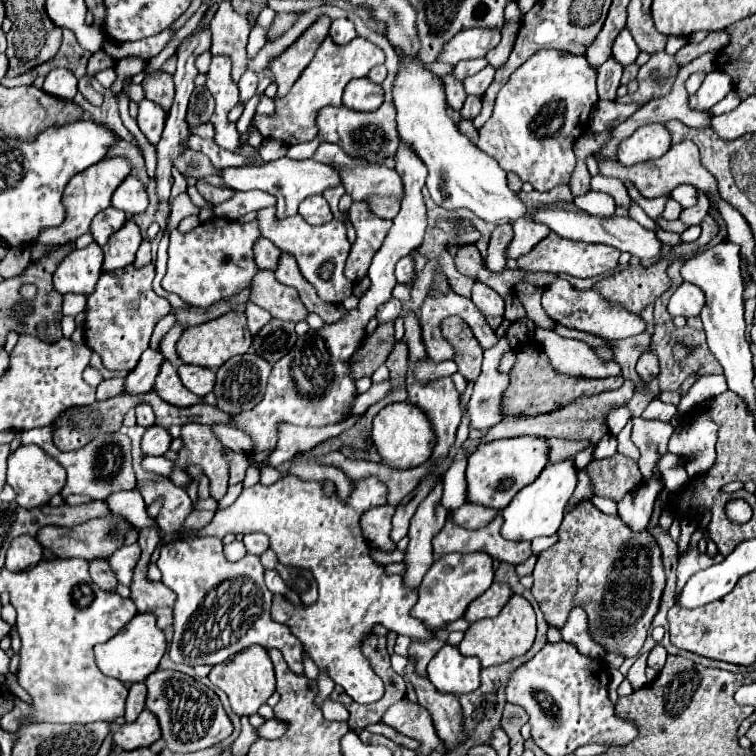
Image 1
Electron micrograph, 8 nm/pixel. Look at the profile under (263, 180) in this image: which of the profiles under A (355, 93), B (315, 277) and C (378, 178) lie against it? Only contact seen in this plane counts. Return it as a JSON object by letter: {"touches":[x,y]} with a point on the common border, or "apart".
{"A":"apart","B":{"touches":[285,217]},"C":{"touches":[340,174]}}

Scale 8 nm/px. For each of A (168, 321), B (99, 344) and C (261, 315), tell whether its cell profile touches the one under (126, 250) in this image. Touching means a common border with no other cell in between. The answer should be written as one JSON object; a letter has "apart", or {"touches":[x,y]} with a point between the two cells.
{"A":"apart","B":{"touches":[117,269]},"C":"apart"}

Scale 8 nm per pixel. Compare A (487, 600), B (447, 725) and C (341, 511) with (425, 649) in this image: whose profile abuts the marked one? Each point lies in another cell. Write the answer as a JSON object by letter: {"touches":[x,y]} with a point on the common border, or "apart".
{"A":"apart","B":{"touches":[415,665]},"C":{"touches":[424,640]}}

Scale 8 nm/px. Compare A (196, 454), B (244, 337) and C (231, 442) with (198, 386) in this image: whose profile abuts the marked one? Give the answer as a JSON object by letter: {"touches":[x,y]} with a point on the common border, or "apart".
{"A":"apart","B":{"touches":[199,365]},"C":"apart"}

